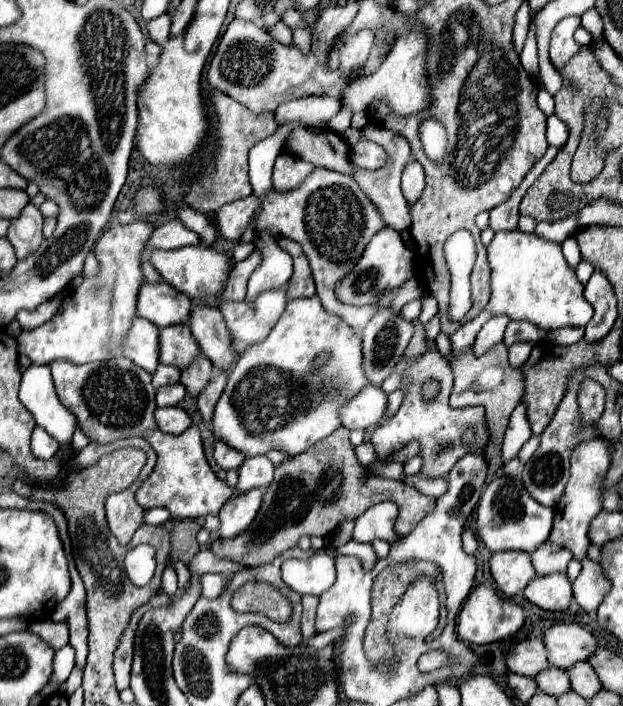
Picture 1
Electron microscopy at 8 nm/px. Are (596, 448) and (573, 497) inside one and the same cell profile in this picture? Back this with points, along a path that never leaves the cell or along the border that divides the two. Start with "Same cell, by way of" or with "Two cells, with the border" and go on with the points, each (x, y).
Same cell, by way of (587, 474)

